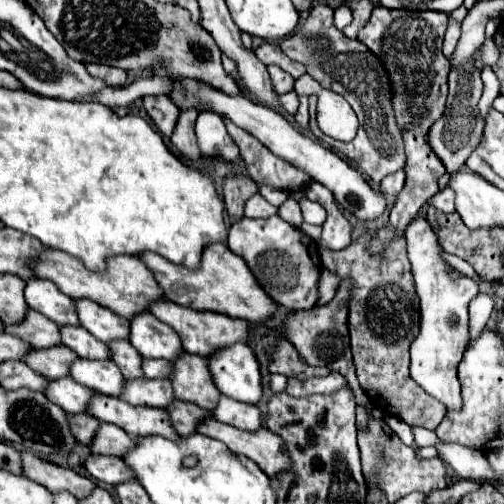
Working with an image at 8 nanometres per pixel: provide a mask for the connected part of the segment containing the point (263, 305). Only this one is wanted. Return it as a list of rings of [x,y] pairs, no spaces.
[[[212,243],[204,247],[202,261],[196,269],[170,263],[158,253],[150,253],[150,251],[144,251],[138,257],[154,273],[156,283],[164,291],[164,299],[170,299],[172,303],[178,303],[184,307],[192,305],[192,309],[198,309],[198,311],[216,311],[216,313],[224,313],[234,319],[246,319],[252,323],[268,319],[276,309],[276,303],[256,283],[244,259],[234,255],[224,243]]]

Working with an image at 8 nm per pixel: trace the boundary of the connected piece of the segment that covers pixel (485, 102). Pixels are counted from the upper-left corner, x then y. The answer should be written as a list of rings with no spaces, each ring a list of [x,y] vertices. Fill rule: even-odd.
[[[488,65],[483,66],[482,81],[484,81],[484,93],[482,93],[478,107],[482,111],[482,117],[486,117],[486,111],[490,109],[492,101],[500,95],[500,83],[498,83],[498,77],[494,75],[494,71]]]

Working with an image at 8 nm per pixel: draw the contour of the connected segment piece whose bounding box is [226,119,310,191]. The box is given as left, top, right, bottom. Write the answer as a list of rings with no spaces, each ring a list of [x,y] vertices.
[[[226,119],[226,129],[230,137],[240,147],[240,157],[256,183],[266,183],[272,187],[280,187],[286,191],[304,189],[310,181],[310,175],[294,167],[292,163],[284,161],[282,157],[274,155],[268,147],[264,147],[256,137],[248,131],[236,127],[230,119]]]

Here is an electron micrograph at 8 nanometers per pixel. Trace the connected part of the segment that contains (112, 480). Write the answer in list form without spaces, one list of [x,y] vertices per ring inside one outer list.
[[[88,455],[84,461],[86,471],[104,483],[118,485],[128,479],[134,479],[134,473],[126,467],[126,463],[120,457],[108,457],[108,455]]]

